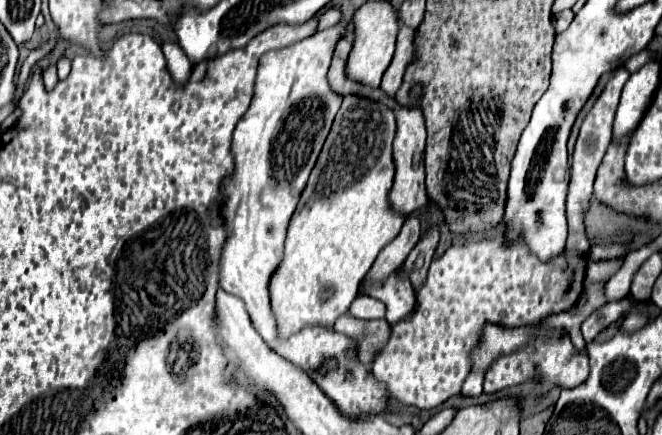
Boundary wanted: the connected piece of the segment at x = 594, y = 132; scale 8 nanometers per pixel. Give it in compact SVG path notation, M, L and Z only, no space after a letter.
M620 67L616 69L614 77L608 81L606 89L602 91L602 95L598 97L598 101L594 103L594 107L588 111L582 127L580 127L580 135L574 147L574 155L572 155L572 179L570 179L570 191L568 191L568 203L566 203L566 217L568 217L568 241L566 241L566 249L570 251L578 251L580 255L588 257L590 253L590 243L586 239L586 225L584 225L584 215L590 207L590 199L592 199L592 185L594 185L594 177L596 177L596 169L610 145L610 125L618 107L618 99L622 93L624 83L628 81L630 73Z

